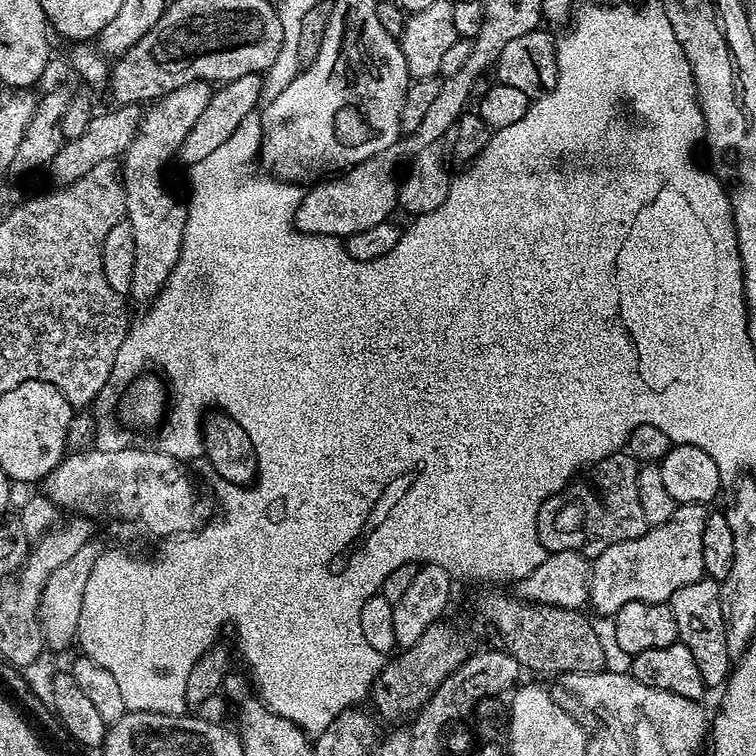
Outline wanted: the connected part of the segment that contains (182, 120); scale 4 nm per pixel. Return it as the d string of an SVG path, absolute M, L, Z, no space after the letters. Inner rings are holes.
M199 80L186 86L178 86L170 94L161 96L151 105L149 112L140 117L140 129L134 142L122 157L122 183L126 198L126 219L134 230L134 282L131 299L155 300L165 282L170 278L174 266L180 260L180 247L188 217L185 201L172 193L164 177L164 167L172 155L183 149L194 122L202 118L206 106L212 100L214 88L209 81Z

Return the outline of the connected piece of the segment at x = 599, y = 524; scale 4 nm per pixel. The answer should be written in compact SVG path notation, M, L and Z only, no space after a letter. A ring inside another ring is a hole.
M621 450L591 465L592 480L569 483L559 494L548 496L538 514L538 534L545 549L549 553L582 550L585 556L595 558L602 550L648 531L650 526L642 515L642 502L638 502L640 469L636 459Z

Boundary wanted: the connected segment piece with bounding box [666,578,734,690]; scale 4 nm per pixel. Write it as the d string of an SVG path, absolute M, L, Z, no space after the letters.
M705 578L698 582L690 582L690 586L682 586L682 590L674 590L674 594L666 602L674 614L674 622L678 622L679 643L690 650L698 671L702 673L705 689L719 689L727 681L733 667L733 657L726 650L726 626L722 622L722 606L720 605L720 581Z

